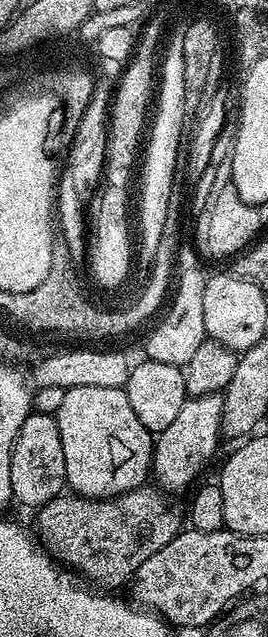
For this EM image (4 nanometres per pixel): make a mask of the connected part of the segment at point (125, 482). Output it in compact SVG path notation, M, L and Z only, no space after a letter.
M69 388L55 423L65 448L67 486L82 498L116 498L144 485L152 473L153 435L137 420L123 388Z

